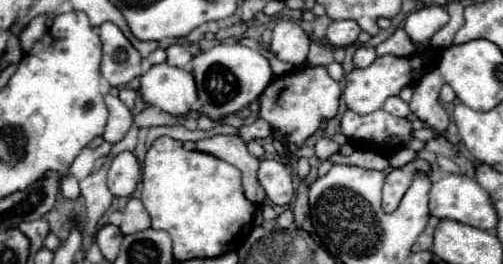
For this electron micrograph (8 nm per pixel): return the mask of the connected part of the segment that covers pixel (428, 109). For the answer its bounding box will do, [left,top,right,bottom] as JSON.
[410,68,448,132]

